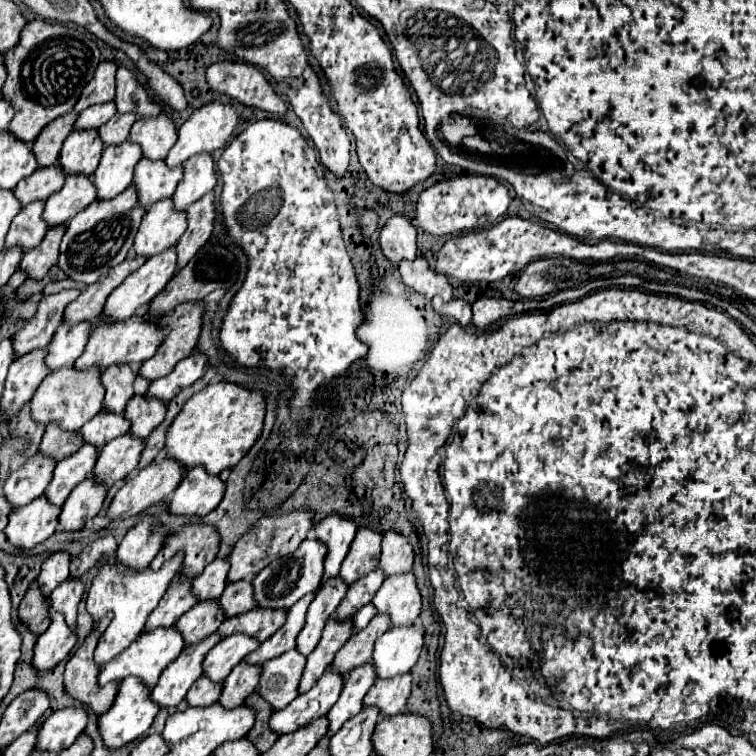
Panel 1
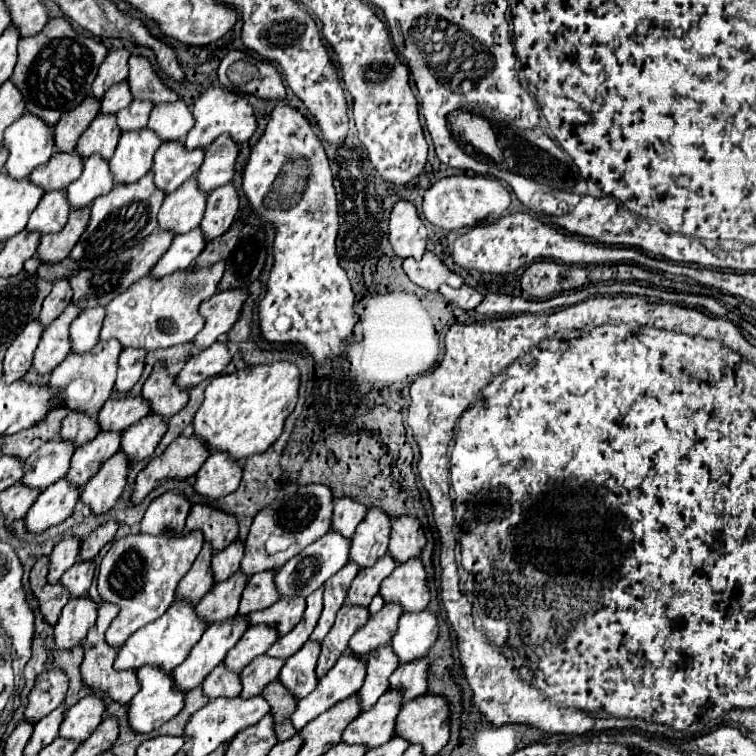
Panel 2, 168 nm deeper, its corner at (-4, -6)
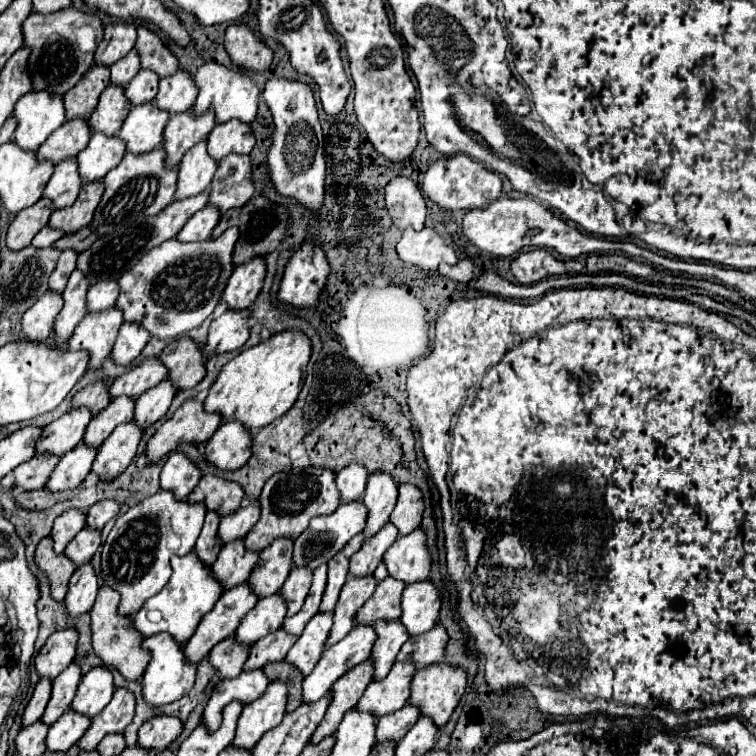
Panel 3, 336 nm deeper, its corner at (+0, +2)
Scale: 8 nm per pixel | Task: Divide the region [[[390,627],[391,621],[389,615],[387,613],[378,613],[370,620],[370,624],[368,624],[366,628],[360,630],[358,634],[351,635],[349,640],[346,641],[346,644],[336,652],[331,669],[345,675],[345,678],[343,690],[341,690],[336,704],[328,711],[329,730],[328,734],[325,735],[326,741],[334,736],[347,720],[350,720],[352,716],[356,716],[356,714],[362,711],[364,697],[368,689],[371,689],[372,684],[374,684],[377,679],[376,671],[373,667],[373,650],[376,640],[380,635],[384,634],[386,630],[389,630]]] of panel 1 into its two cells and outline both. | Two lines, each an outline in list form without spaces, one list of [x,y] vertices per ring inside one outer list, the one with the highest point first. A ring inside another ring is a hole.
[[[387,613],[376,614],[366,628],[351,635],[346,644],[336,652],[331,669],[345,675],[373,659],[376,640],[390,627],[391,621]]]
[[[373,659],[345,674],[343,690],[336,704],[328,711],[329,730],[325,735],[326,741],[334,736],[347,720],[362,711],[364,697],[376,679]]]

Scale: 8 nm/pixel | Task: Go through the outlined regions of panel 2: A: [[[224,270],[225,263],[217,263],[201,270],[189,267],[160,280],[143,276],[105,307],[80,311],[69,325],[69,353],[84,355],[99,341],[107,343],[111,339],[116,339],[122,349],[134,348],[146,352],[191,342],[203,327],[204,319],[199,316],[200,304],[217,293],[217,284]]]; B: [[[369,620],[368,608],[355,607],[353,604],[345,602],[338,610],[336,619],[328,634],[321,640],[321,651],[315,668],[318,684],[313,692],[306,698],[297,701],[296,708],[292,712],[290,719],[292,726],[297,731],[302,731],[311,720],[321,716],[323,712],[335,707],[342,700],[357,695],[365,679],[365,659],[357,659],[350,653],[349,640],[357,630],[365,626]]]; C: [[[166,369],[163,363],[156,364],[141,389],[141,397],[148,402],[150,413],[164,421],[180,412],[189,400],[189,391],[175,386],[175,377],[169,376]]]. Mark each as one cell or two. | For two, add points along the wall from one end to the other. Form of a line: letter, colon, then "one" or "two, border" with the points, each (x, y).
A: two, border (105, 307), (104, 316), (100, 323), (99, 340)
B: two, border (348, 650), (333, 665), (319, 679)
C: one

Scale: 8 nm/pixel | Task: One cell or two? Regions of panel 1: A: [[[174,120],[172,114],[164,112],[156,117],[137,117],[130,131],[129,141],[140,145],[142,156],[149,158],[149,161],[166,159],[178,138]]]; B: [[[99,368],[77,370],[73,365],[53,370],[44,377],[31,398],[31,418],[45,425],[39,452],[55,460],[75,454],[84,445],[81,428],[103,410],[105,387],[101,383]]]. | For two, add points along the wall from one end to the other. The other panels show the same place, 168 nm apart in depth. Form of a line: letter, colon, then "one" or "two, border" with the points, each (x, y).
A: one
B: two, border (45, 425), (56, 423), (66, 430), (80, 431)

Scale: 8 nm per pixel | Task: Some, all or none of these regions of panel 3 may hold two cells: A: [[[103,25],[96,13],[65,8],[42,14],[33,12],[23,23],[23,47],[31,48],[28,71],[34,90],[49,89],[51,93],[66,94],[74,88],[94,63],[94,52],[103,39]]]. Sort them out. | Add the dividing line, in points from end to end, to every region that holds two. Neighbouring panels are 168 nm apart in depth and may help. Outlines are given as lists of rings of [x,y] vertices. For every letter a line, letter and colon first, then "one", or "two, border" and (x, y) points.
A: one

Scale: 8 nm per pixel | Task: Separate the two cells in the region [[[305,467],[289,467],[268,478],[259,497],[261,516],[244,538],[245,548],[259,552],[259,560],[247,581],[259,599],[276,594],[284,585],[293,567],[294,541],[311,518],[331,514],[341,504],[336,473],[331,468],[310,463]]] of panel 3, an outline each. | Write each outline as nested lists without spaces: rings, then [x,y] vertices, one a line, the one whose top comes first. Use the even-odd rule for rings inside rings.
[[[307,464],[289,467],[273,474],[262,487],[259,497],[261,516],[244,538],[245,548],[261,552],[279,536],[296,539],[307,528],[312,517],[331,514],[341,504],[341,495],[335,482],[336,473],[331,468]]]
[[[279,536],[279,538],[273,540],[267,548],[259,552],[259,560],[247,581],[252,590],[254,590],[256,597],[259,599],[276,594],[284,585],[293,567],[294,541],[293,536]]]

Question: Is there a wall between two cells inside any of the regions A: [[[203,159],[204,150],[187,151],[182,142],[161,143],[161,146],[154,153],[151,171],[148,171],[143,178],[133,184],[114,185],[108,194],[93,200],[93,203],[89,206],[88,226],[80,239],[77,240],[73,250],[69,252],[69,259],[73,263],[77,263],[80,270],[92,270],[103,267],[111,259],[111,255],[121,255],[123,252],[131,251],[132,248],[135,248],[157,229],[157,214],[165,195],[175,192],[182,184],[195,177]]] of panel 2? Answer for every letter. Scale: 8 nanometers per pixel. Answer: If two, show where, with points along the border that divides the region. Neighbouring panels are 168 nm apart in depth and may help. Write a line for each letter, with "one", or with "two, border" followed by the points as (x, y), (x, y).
A: two, border (151, 170), (152, 183), (165, 194)

